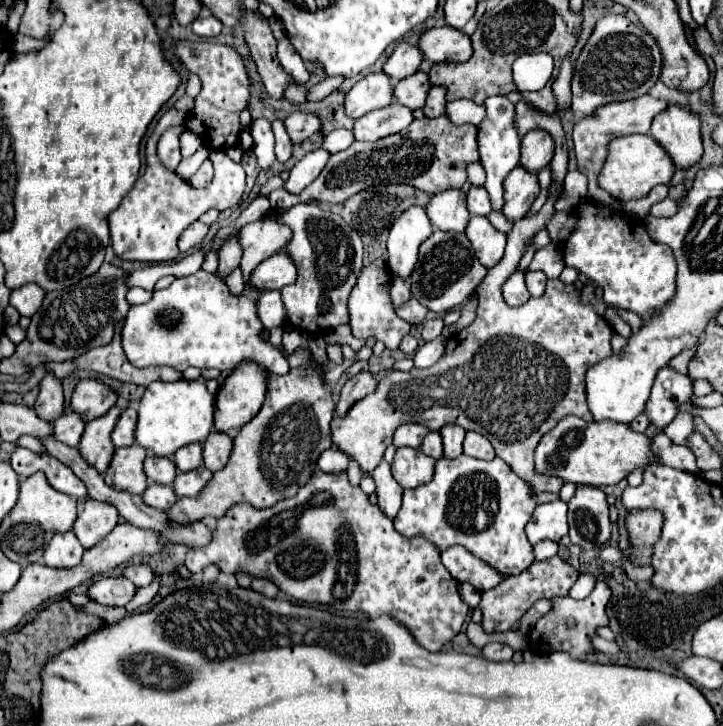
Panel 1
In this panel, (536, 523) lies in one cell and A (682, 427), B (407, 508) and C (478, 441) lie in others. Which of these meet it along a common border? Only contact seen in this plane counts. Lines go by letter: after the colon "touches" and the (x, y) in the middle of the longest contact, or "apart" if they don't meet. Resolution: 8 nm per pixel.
A: apart
B: touches (531, 516)
C: apart

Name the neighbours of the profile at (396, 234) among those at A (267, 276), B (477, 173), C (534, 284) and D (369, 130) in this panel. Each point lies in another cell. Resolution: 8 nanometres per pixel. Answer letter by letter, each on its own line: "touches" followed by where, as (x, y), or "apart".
A: apart
B: apart
C: apart
D: apart

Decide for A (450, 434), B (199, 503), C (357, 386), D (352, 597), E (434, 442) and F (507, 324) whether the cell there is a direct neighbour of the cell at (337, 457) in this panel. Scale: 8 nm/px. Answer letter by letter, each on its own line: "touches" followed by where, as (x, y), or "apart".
A: apart
B: touches (319, 457)
C: apart
D: touches (331, 472)
E: apart
F: touches (345, 453)

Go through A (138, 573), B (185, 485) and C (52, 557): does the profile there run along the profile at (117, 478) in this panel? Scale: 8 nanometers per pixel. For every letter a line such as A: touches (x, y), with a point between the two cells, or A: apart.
A: apart
B: apart
C: apart

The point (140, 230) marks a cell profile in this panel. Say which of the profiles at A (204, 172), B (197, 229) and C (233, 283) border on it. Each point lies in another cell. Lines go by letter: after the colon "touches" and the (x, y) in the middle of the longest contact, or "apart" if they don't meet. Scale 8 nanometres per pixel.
A: touches (209, 182)
B: touches (181, 233)
C: apart

